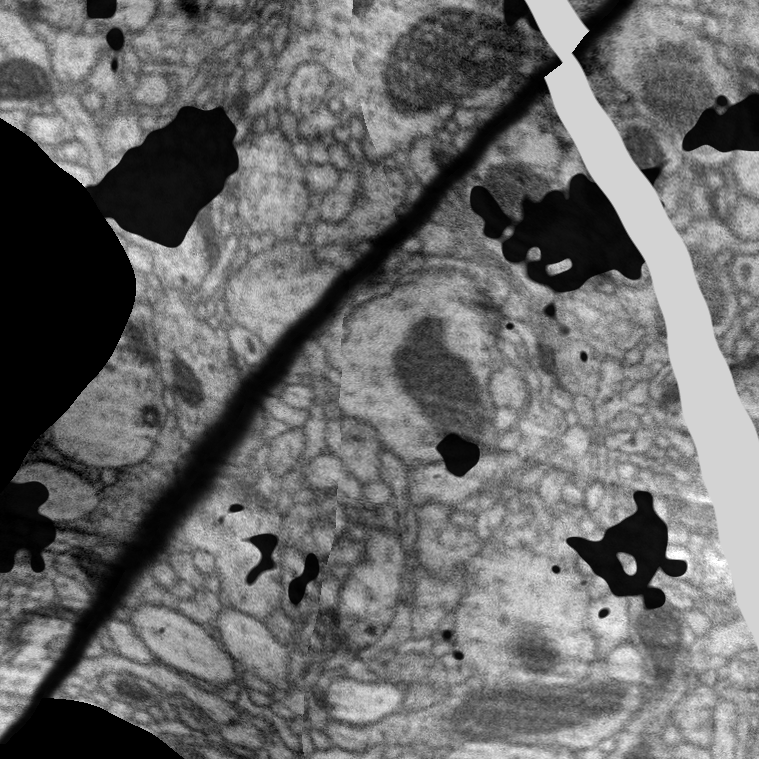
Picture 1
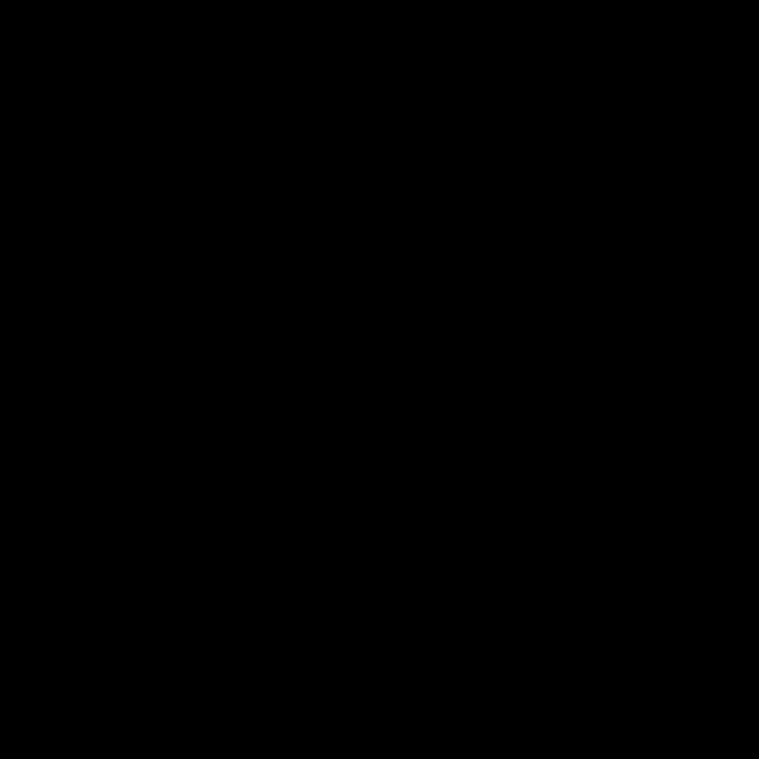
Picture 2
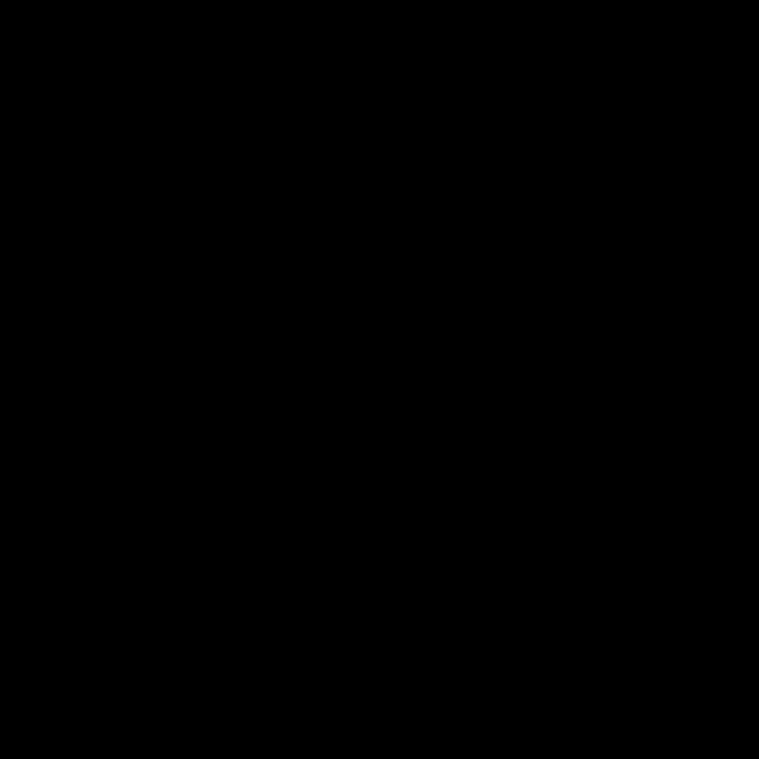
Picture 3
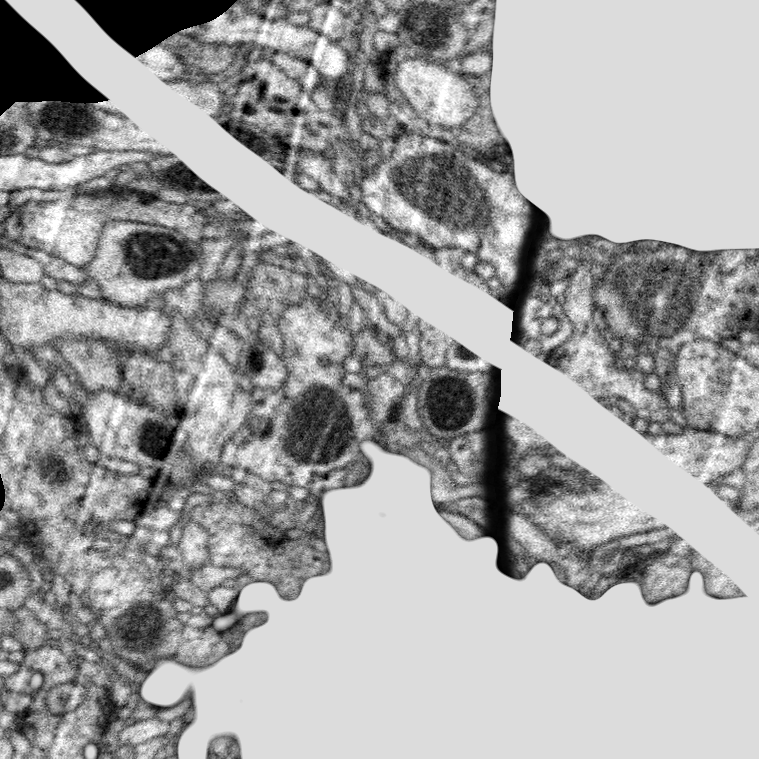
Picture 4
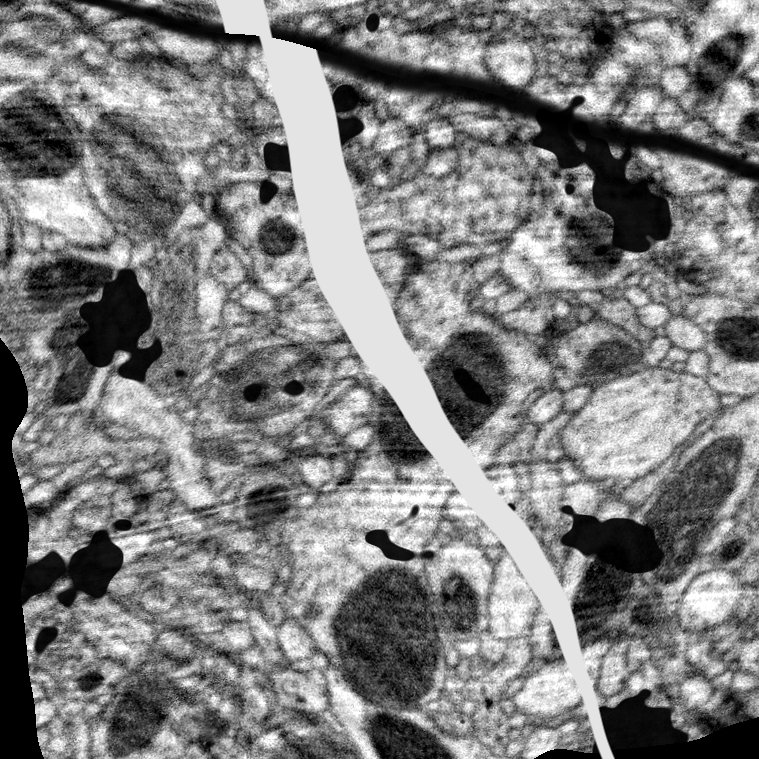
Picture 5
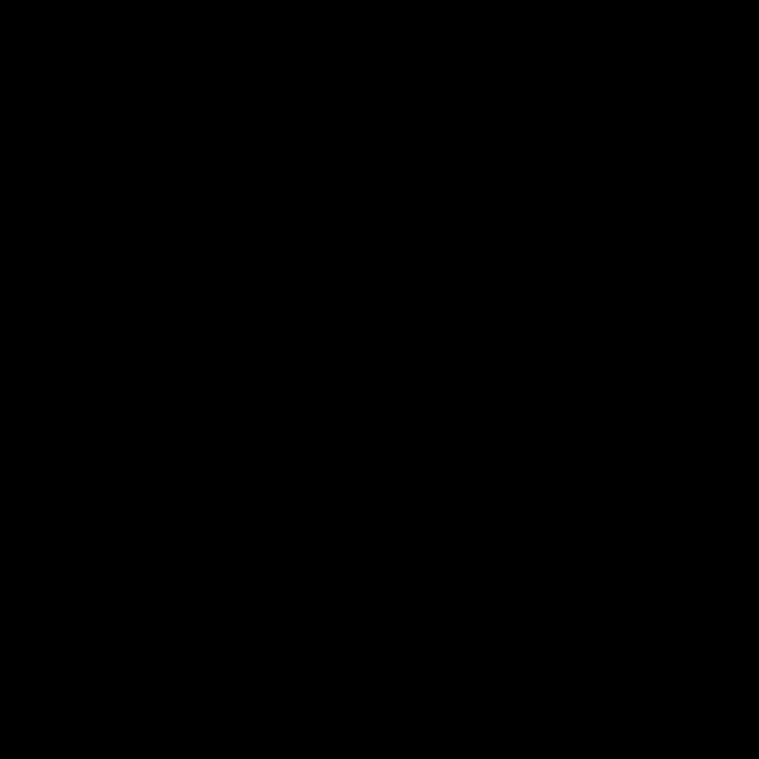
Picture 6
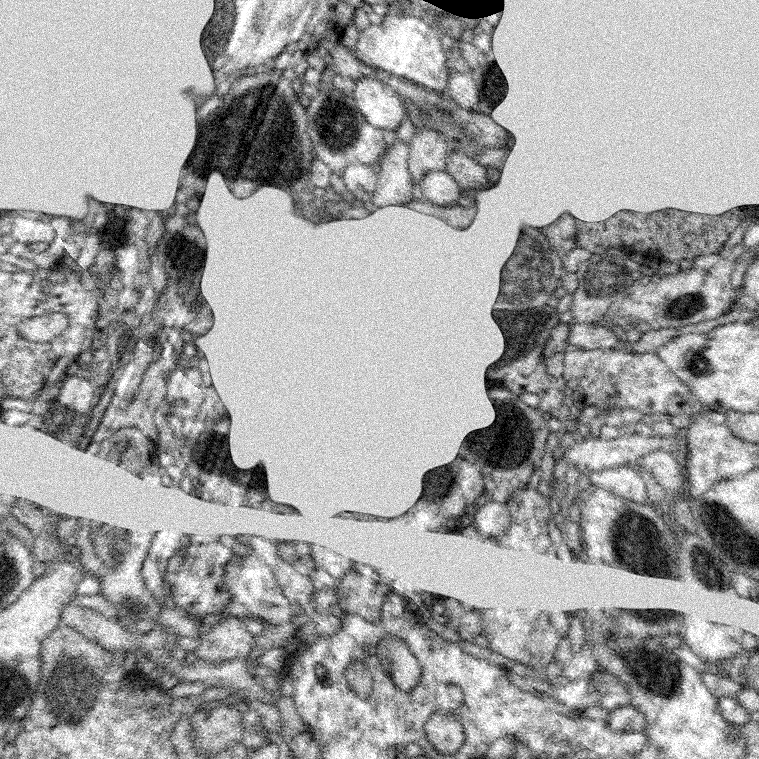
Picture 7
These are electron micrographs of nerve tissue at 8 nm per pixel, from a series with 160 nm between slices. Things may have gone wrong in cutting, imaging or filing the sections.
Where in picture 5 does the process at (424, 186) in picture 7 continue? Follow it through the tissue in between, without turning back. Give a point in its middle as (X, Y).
(580, 501)

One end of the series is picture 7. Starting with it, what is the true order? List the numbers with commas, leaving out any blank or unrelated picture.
7, 5, 1, 4

